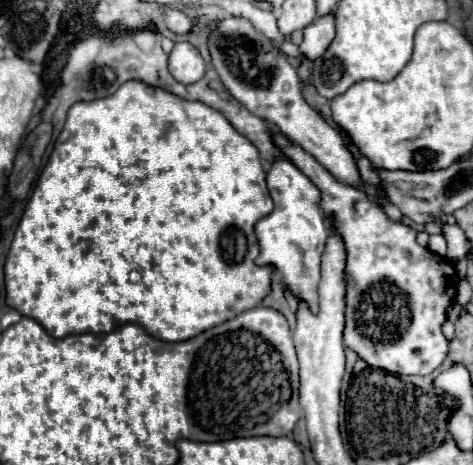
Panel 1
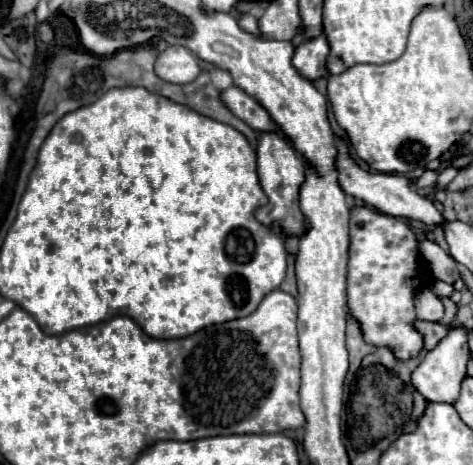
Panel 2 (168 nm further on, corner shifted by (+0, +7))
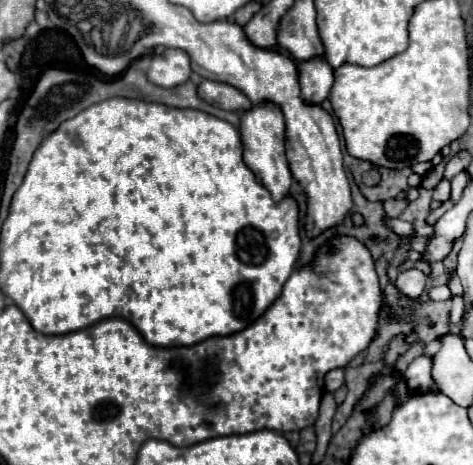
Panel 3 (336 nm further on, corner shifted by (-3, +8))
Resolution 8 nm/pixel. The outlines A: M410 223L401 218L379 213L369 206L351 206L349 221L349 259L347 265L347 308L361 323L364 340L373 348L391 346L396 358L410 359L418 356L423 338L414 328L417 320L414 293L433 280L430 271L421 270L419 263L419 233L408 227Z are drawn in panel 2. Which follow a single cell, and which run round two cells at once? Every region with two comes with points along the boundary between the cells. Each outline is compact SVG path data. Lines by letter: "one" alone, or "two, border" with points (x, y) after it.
A: one

